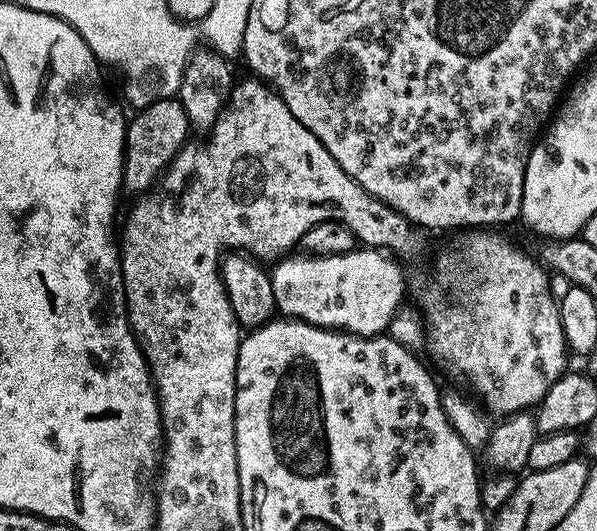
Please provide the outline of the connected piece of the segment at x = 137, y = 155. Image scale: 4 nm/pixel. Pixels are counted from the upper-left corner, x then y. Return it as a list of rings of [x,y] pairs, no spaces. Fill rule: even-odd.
[[[177,98],[154,99],[136,115],[134,120],[132,117],[128,121],[125,129],[125,160],[121,174],[124,191],[132,194],[147,192],[156,184],[157,177],[168,168],[191,133],[188,116]]]

